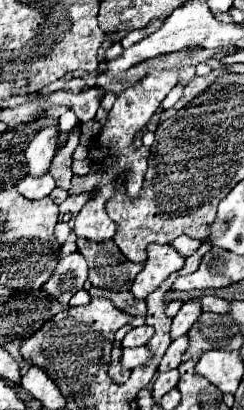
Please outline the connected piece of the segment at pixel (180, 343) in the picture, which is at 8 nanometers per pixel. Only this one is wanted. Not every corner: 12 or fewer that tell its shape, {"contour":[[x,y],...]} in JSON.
{"contour":[[188,335],[172,341],[158,371],[176,369],[190,341]]}

